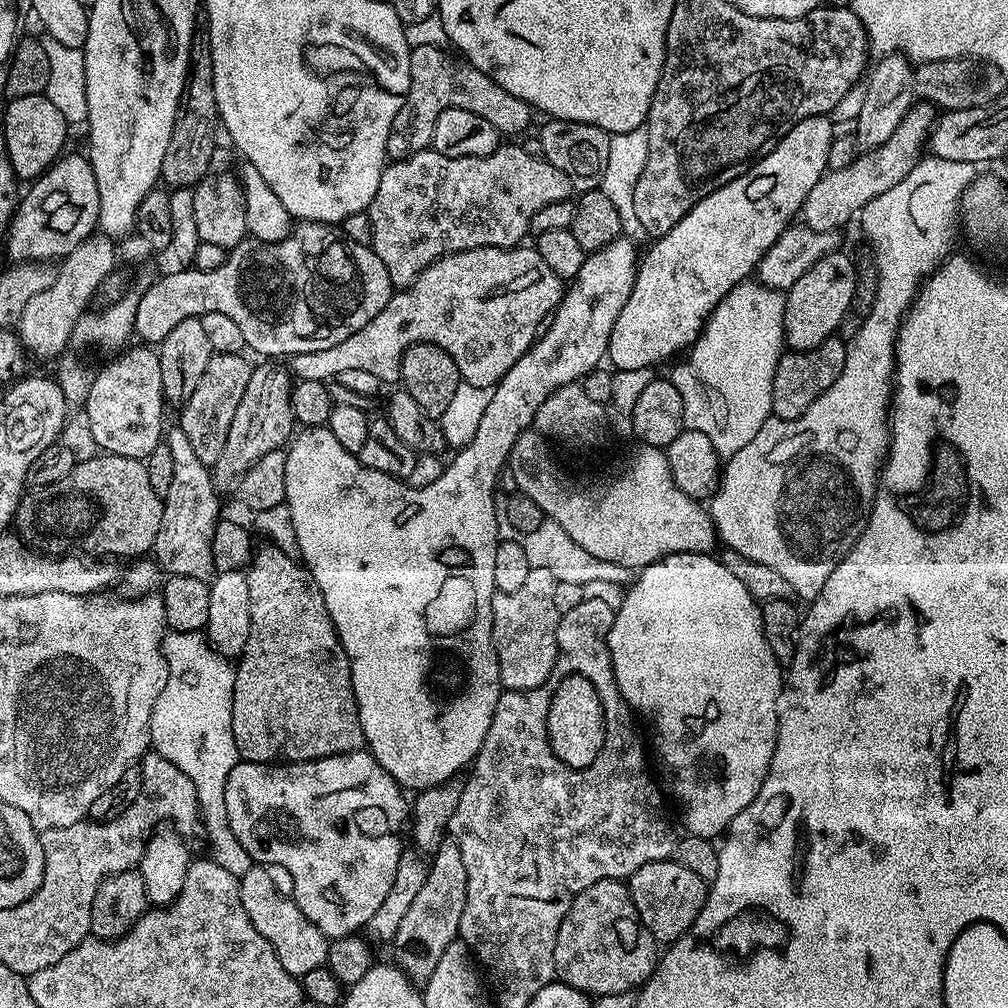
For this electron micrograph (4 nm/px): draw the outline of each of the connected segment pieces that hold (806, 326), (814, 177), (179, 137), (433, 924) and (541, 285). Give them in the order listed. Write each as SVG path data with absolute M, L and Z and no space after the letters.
M841 250L826 254L794 286L786 292L786 314L784 315L784 338L793 352L805 352L826 338L837 335L844 315L851 309L856 293L856 260Z
M811 116L798 122L798 126L794 126L766 158L746 170L746 174L726 182L726 186L706 194L706 198L699 200L674 230L659 237L645 256L643 253L636 270L634 290L630 290L630 298L626 298L626 306L622 306L610 334L606 360L613 369L629 372L652 368L692 347L718 302L726 298L730 290L745 283L751 272L753 275L759 269L760 259L768 253L770 246L774 246L778 237L801 215L810 190L814 190L824 173L829 171L828 155L833 139L834 125L828 116Z
M200 22L192 31L184 93L180 96L180 109L176 112L170 142L162 158L160 180L169 189L192 188L209 175L211 168L208 167L212 164L217 127L218 113L214 98L214 62L210 50L210 30L207 23Z
M449 838L442 842L442 846L438 846L436 852L431 853L426 882L414 902L410 903L410 910L404 915L394 939L395 963L412 979L413 984L423 986L428 983L430 974L434 974L438 961L442 959L442 954L446 954L446 946L450 946L450 942L459 937L462 910L466 910L466 865L462 862L462 850L455 839Z
M524 247L475 248L452 252L441 260L435 260L422 270L422 274L418 274L415 282L393 291L386 306L382 306L382 310L378 310L378 314L374 314L374 318L370 318L358 334L350 334L346 342L338 342L338 346L329 346L327 350L310 350L310 354L291 357L291 375L296 380L329 382L335 381L342 370L366 370L374 374L381 385L395 385L400 378L404 352L415 344L433 344L454 358L454 366L458 366L463 383L495 388L506 370L510 370L510 366L514 366L514 362L518 362L518 358L522 358L522 354L536 343L542 325L556 311L566 291L565 281L560 280L546 262L542 262L542 254L538 254L535 247Z

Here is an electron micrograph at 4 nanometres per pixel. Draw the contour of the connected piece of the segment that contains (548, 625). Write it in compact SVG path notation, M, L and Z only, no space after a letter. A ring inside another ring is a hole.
M532 568L525 584L514 594L497 592L492 597L492 641L498 654L500 683L507 691L525 692L542 686L560 657L556 631L562 614L554 606L556 582L550 570Z

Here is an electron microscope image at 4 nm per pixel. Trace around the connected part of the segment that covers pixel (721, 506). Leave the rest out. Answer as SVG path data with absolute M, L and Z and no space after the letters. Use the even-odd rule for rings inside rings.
M928 154L914 166L914 170L910 170L910 174L906 174L906 178L902 178L902 182L898 182L898 186L890 186L890 190L886 190L886 194L878 194L878 198L874 198L859 212L860 228L868 235L868 240L872 243L873 253L871 252L871 255L876 261L878 282L874 294L874 306L870 310L870 314L866 314L866 322L862 322L862 326L858 326L858 334L847 337L846 366L842 366L842 378L838 378L838 382L834 382L834 386L830 386L830 390L826 390L826 394L819 396L814 402L814 406L810 406L810 410L806 410L806 414L802 414L802 418L793 420L769 418L762 426L762 430L758 430L758 434L754 434L754 438L750 438L750 442L743 444L738 450L738 454L727 457L719 478L719 487L711 494L710 515L712 524L716 527L719 543L724 544L725 549L742 554L742 558L750 558L752 562L762 562L762 566L771 566L777 574L782 574L782 578L786 578L786 582L790 582L793 593L797 597L800 595L804 602L811 602L822 590L822 586L826 586L826 578L830 578L830 574L834 574L834 566L838 566L842 557L856 545L856 539L864 533L866 513L871 509L872 499L876 497L878 473L882 467L882 457L888 451L890 439L890 409L896 374L896 336L900 332L900 324L904 320L904 316L920 291L921 284L944 263L946 257L953 251L952 235L955 234L956 228L958 232L958 201L976 179L978 179L977 165L970 162L946 162L946 158Z

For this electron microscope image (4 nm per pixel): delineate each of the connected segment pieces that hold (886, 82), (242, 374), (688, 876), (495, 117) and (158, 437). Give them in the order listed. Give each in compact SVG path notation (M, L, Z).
M884 54L879 57L880 65L871 69L866 80L862 110L854 121L854 139L861 149L871 150L884 145L886 140L894 134L902 118L908 113L916 94L916 68L913 61L903 54Z
M241 353L213 354L210 362L206 362L206 371L202 373L202 378L198 382L194 394L190 394L188 401L179 409L178 427L186 434L186 439L189 440L194 454L198 454L198 458L202 458L202 462L206 465L211 466L214 462L218 462L218 457L222 455L222 446L226 446L226 434L230 434L230 422L234 422L238 402L242 402L242 393L246 391L246 385L250 383L253 365L248 364L245 356Z
M675 858L650 862L627 877L630 898L638 918L650 930L652 937L661 945L667 946L690 930L708 900L709 885L694 870L686 870Z
M418 46L410 54L410 90L402 110L394 118L390 126L390 134L386 142L388 160L404 160L425 151L432 143L434 122L438 122L438 114L442 110L461 108L470 110L470 114L478 114L498 130L501 137L516 138L519 132L527 133L532 124L534 109L522 98L514 98L510 90L502 90L498 82L494 82L482 70L459 55L451 56L451 51L434 46Z
M152 346L129 347L129 352L121 351L113 364L108 364L100 373L91 377L92 385L88 391L86 402L82 406L82 412L88 419L88 432L92 440L97 444L101 453L110 456L125 456L135 460L144 460L154 450L154 446L162 443L162 437L166 432L164 424L164 391L162 390L162 366L157 349Z

